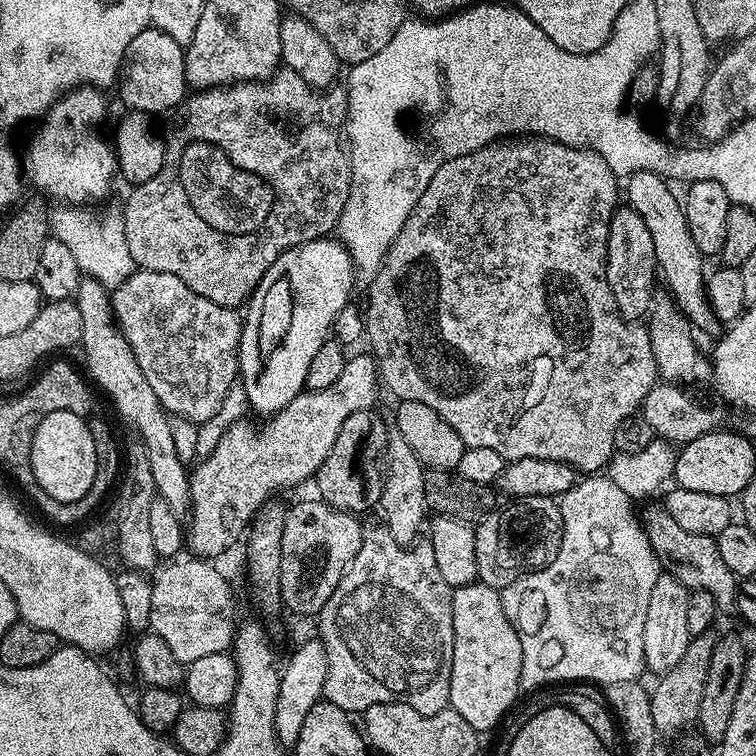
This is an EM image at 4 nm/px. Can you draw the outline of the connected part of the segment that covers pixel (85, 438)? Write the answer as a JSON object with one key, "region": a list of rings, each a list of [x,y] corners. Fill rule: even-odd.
{"region":[[[58,410],[42,417],[30,446],[30,466],[38,486],[63,504],[72,503],[87,494],[96,470],[94,439],[91,438],[87,419],[70,410]]]}

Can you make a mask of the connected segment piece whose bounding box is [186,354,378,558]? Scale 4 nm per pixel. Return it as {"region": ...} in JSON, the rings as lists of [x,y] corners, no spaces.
{"region":[[[349,355],[344,361],[342,374],[338,374],[334,386],[321,392],[300,392],[284,408],[279,408],[273,415],[263,421],[264,425],[256,429],[241,419],[226,430],[212,453],[199,461],[200,465],[191,469],[188,482],[192,499],[190,515],[186,520],[186,548],[196,558],[216,558],[220,556],[249,527],[250,521],[258,511],[258,506],[269,499],[275,488],[292,488],[303,480],[311,481],[316,472],[326,462],[330,454],[330,446],[334,446],[334,438],[338,438],[338,430],[342,422],[350,418],[358,410],[366,410],[375,405],[376,384],[378,388],[378,365],[371,355]]]}

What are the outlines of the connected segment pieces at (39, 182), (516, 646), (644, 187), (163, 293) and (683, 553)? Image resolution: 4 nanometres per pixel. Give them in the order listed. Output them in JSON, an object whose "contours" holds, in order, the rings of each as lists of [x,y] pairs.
{"contours":[[[[81,86],[64,93],[39,121],[40,129],[32,136],[28,144],[28,153],[22,156],[22,168],[26,180],[33,184],[45,197],[53,196],[56,202],[64,206],[92,206],[112,188],[112,175],[117,175],[116,153],[113,145],[100,137],[96,127],[104,120],[108,112],[108,104],[104,101],[105,93],[95,86]]],[[[479,582],[457,588],[452,593],[452,609],[454,662],[450,670],[448,703],[470,722],[475,732],[484,734],[511,713],[521,695],[522,642],[510,618],[506,618],[502,598],[495,588]]],[[[635,172],[633,176],[627,177],[628,200],[627,207],[632,208],[640,217],[642,222],[650,229],[650,238],[654,238],[654,254],[656,255],[656,267],[659,277],[664,280],[663,287],[669,296],[676,301],[676,307],[683,312],[689,324],[697,333],[716,332],[722,328],[722,322],[714,314],[714,310],[708,301],[708,289],[706,287],[706,257],[698,250],[694,243],[694,238],[690,238],[690,226],[686,226],[686,214],[684,213],[683,203],[675,196],[668,187],[669,181],[662,178],[657,172]]],[[[133,271],[110,295],[120,333],[134,350],[134,358],[165,413],[181,416],[192,426],[206,423],[238,380],[241,313],[194,294],[182,278],[161,272]]],[[[663,506],[648,508],[642,512],[642,523],[656,559],[667,575],[682,582],[682,586],[690,590],[706,590],[706,594],[714,598],[721,613],[731,613],[735,609],[738,578],[733,572],[726,570],[726,562],[722,562],[722,554],[718,554],[718,546],[713,537],[682,530],[682,526],[678,526],[678,522],[674,522],[674,518],[666,514]]]]}

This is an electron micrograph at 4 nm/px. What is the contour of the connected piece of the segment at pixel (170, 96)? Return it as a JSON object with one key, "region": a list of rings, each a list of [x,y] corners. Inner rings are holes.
{"region":[[[151,26],[135,36],[134,41],[130,42],[127,47],[127,54],[124,56],[122,71],[118,89],[120,88],[120,96],[127,109],[136,112],[147,112],[149,115],[157,115],[156,112],[164,112],[166,110],[173,111],[183,103],[187,97],[188,87],[185,78],[185,49],[183,45],[175,42],[174,38]]]}

